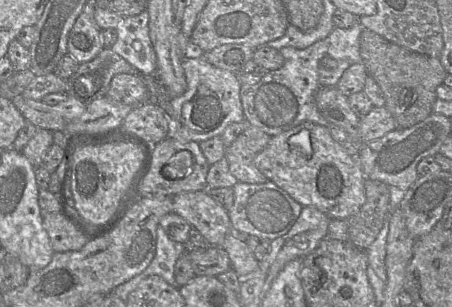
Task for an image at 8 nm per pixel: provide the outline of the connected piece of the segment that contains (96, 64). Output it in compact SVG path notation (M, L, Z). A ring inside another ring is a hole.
M105 47L94 59L79 64L75 73L66 80L65 93L88 104L107 95L110 82L116 74L138 76L138 72L137 68L111 48Z

